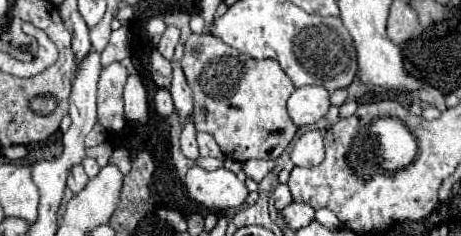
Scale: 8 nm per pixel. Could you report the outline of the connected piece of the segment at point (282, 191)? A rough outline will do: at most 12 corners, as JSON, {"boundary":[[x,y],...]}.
{"boundary":[[287,184],[273,190],[273,202],[277,210],[283,210],[291,202]]}

